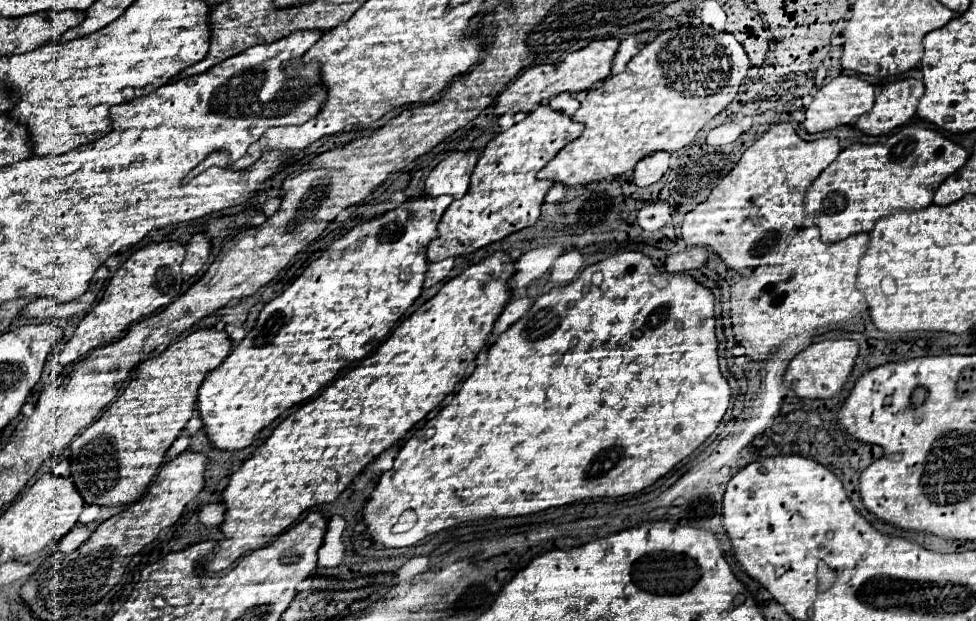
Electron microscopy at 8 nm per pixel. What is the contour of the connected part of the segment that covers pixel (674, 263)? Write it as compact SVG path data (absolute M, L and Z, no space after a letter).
M691 247L681 253L667 253L665 271L667 273L683 273L691 269L699 269L707 263L707 251L701 247Z

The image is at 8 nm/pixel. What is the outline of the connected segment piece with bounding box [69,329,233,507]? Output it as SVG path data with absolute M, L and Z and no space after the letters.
M199 329L187 335L185 339L169 345L167 351L163 351L161 355L149 357L147 361L139 363L131 371L129 383L125 391L119 395L119 399L111 403L91 427L87 427L81 435L77 435L69 447L71 479L87 505L101 505L101 507L129 505L145 495L145 491L149 489L153 477L157 475L163 463L165 451L179 437L185 423L193 417L199 385L203 383L207 373L211 373L225 361L225 357L231 353L231 347L233 347L231 339L227 337L225 331Z

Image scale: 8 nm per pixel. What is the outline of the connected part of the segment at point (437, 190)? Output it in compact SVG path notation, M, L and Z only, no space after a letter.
M473 151L451 153L427 177L425 193L429 197L439 197L439 195L451 195L455 199L463 197L469 189L469 177L473 173L477 159L479 157Z

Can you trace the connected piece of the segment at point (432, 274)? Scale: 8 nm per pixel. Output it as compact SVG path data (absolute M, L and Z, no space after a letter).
M449 257L449 259L445 259L445 261L437 261L437 263L429 263L429 269L427 269L427 275L425 275L425 287L431 287L431 285L435 285L435 283L439 283L439 281L443 281L447 275L449 275L449 271L453 269L453 257Z

